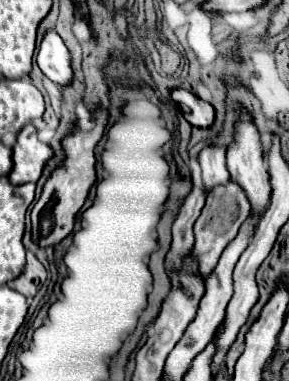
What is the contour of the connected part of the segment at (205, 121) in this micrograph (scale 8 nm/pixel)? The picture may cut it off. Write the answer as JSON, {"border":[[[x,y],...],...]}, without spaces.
{"border":[[[171,88],[171,100],[179,106],[181,114],[187,118],[193,126],[211,126],[213,122],[213,106],[193,92],[187,92],[185,88]]]}

